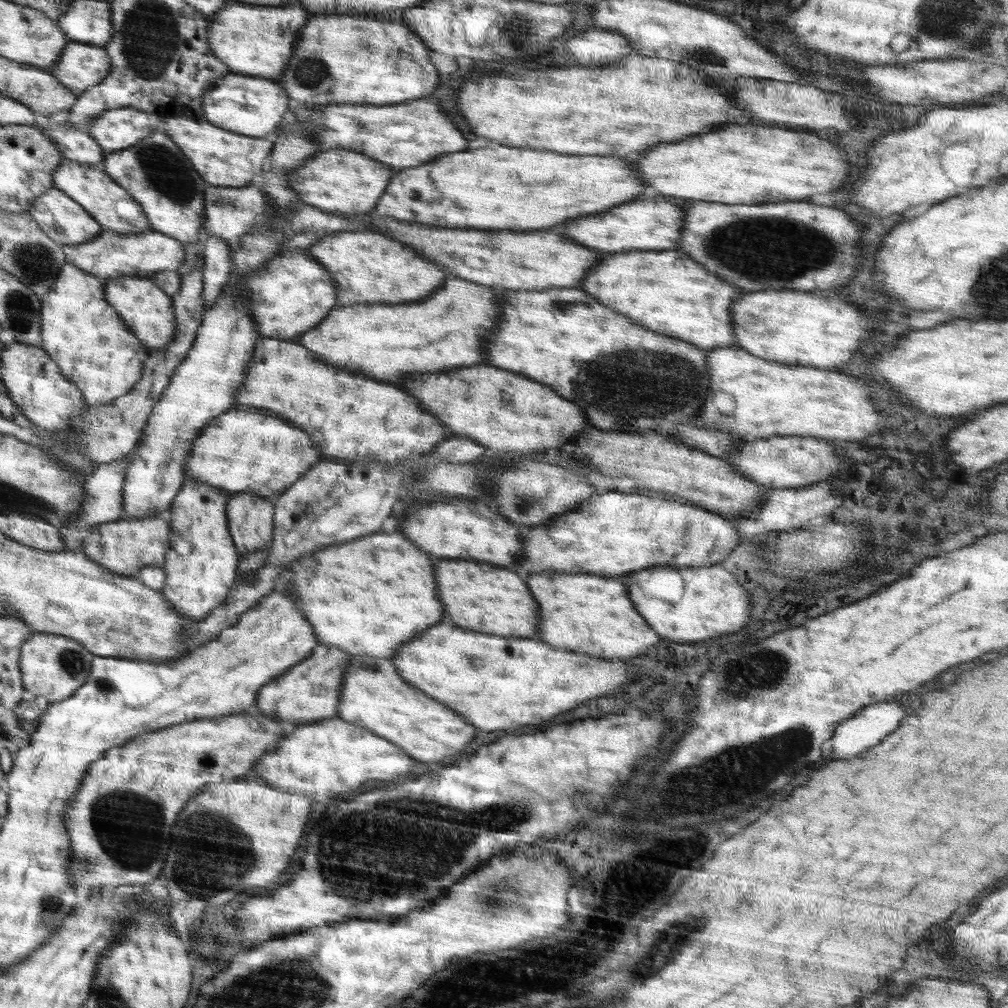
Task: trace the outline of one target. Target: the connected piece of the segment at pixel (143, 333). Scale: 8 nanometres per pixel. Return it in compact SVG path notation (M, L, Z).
M121 276L118 279L106 279L105 296L108 302L121 315L121 319L149 350L166 348L174 338L175 320L173 298L162 292L150 278Z

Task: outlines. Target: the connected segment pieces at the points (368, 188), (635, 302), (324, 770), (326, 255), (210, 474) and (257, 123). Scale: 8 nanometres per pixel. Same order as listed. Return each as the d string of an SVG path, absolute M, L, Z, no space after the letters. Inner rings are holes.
M328 149L306 160L296 172L288 174L288 181L303 204L330 214L346 216L373 210L394 174L396 172L390 166L378 164L376 159L366 155L362 156L350 149Z
M674 249L628 251L604 258L576 286L614 311L648 329L703 349L734 346L732 304L745 296L738 286L720 279L690 256Z
M334 717L297 726L280 742L280 748L266 752L254 764L248 776L262 778L272 788L285 793L306 795L318 802L326 802L342 792L352 794L370 780L392 782L396 778L410 776L418 764L418 759L410 757L398 745Z
M381 230L331 234L306 249L332 275L336 285L337 307L356 304L395 305L420 301L442 288L446 271Z
M232 408L212 420L212 424L202 428L200 436L192 442L192 452L188 460L184 460L186 478L184 484L190 479L196 479L202 483L220 487L233 495L239 493L251 493L275 499L279 497L296 480L302 478L314 464L326 460L316 448L316 443L312 443L310 435L302 431L300 427L274 416L274 412L258 408Z
M228 72L218 78L210 90L202 96L203 120L214 126L243 134L244 136L263 137L274 132L288 118L292 100L284 87L274 80L250 75Z

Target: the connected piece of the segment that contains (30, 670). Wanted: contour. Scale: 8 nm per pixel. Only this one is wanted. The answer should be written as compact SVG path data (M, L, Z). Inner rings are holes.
M32 632L32 636L22 645L20 660L18 660L20 682L24 685L24 692L27 693L26 697L42 696L49 703L57 703L58 701L68 699L88 682L94 658L96 656L78 640L59 634Z

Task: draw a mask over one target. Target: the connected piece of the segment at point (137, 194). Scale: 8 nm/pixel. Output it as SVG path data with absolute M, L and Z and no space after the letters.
M152 132L133 147L105 154L101 168L142 205L151 231L170 236L183 245L203 239L206 182L170 135Z

